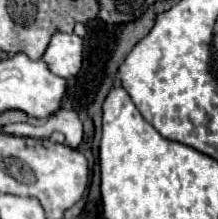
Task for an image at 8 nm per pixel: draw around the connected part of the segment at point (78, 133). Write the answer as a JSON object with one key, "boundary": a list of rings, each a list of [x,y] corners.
{"boundary":[[[57,112],[49,118],[49,132],[59,130],[65,136],[65,144],[71,148],[77,148],[83,140],[83,124],[77,112]]]}

